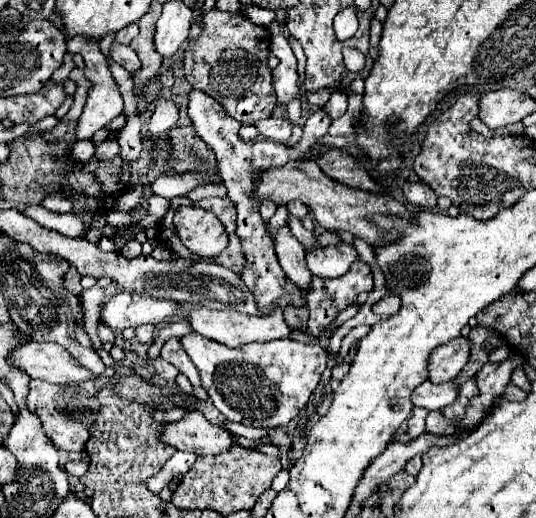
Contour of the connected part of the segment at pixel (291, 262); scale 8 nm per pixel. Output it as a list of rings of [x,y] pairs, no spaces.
[[[287,224],[273,232],[273,242],[275,242],[275,252],[279,256],[281,268],[285,270],[287,278],[293,284],[299,284],[303,292],[307,292],[313,274],[305,264],[305,248],[299,244],[299,240],[293,236]]]

